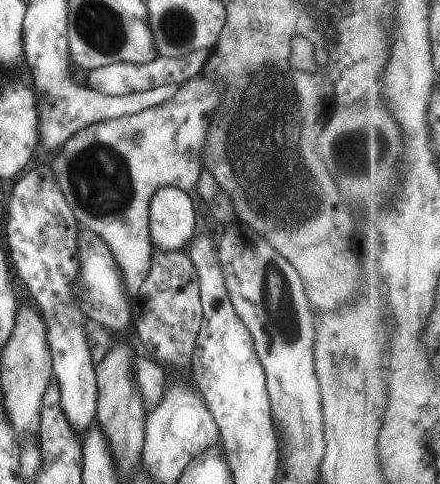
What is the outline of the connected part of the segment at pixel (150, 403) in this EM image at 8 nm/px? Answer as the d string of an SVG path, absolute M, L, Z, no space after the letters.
M133 357L131 365L133 365L133 375L135 375L134 382L139 387L143 407L145 407L145 415L147 415L159 403L161 389L165 383L165 373L154 363L143 358Z

